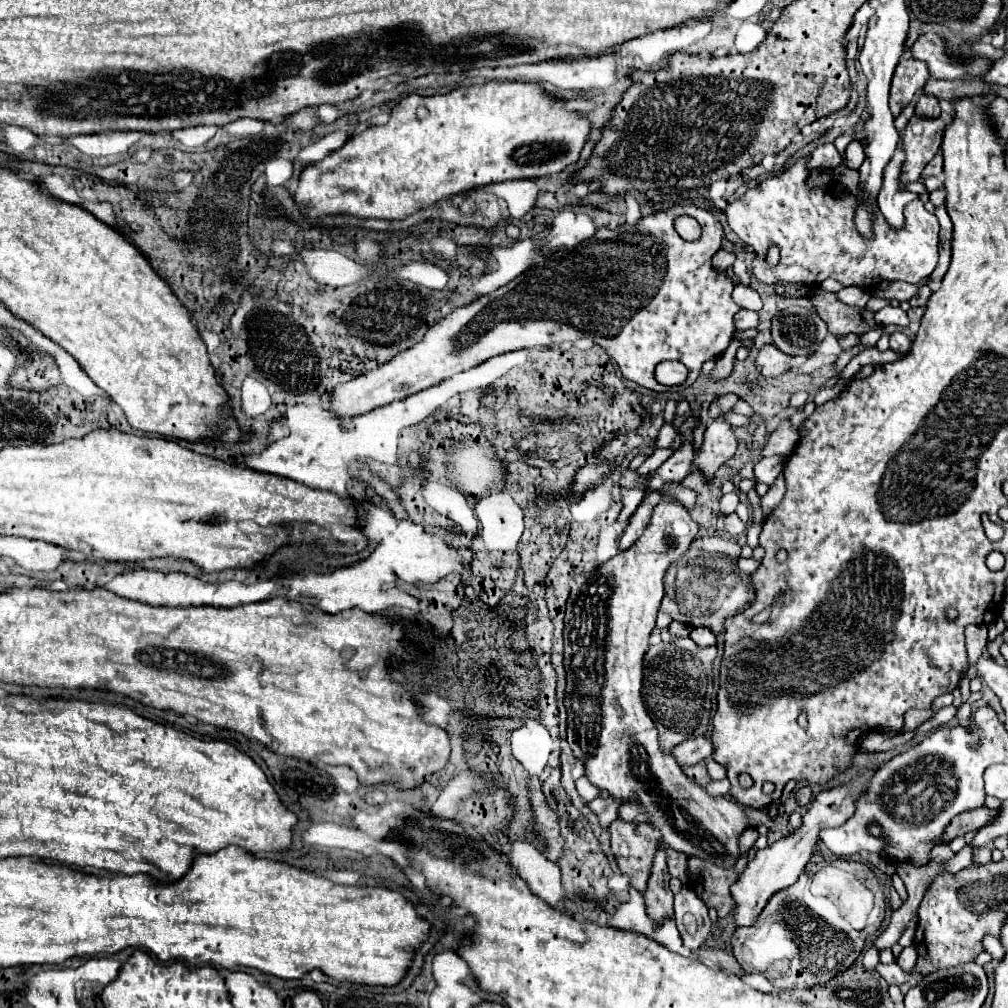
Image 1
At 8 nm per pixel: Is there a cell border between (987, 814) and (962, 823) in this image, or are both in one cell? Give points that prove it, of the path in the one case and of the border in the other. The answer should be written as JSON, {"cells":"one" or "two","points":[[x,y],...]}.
{"cells":"one","points":[[974,820]]}

